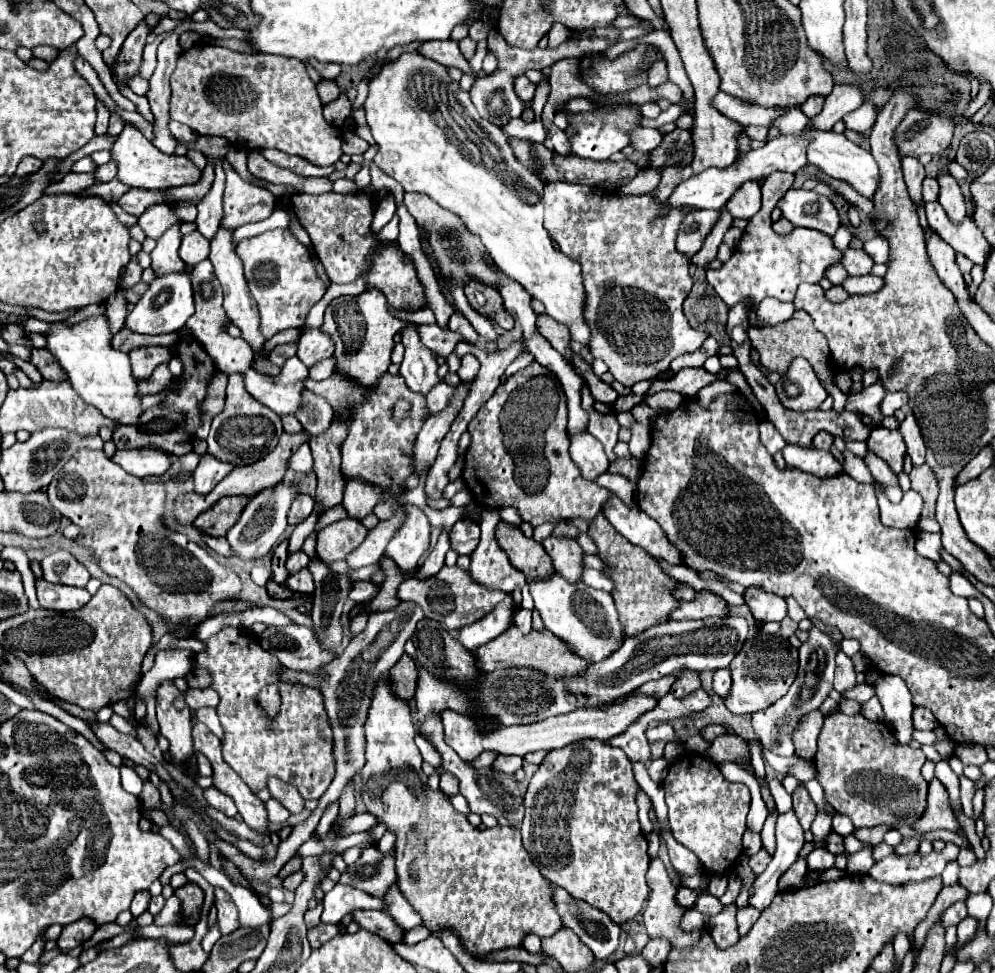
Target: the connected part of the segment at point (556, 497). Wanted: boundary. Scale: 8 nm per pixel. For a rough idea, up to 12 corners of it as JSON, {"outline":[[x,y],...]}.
{"outline":[[552,370],[508,376],[468,424],[462,478],[532,526],[612,492],[568,454]]}

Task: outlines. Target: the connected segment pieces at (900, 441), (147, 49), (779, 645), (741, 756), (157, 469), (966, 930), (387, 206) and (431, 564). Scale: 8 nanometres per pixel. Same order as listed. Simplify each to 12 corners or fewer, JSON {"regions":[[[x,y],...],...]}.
{"regions":[[[874,428],[868,436],[868,450],[902,470],[906,454],[898,430]],[[167,33],[144,47],[139,76],[149,80],[157,66],[157,48]],[[758,634],[730,662],[726,708],[752,714],[792,686],[798,650]],[[722,734],[704,752],[710,760],[734,760],[754,774],[750,748],[738,734]],[[116,450],[112,460],[134,476],[170,468],[166,450]],[[967,916],[957,925],[960,948],[972,939],[977,920]],[[394,194],[380,200],[374,228],[382,230],[396,210]],[[440,530],[438,544],[426,556],[416,578],[430,578],[444,566],[450,550],[448,530]]]}

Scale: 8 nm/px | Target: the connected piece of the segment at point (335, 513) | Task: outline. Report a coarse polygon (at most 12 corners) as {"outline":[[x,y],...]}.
{"outline":[[344,506],[328,508],[320,522],[316,524],[316,532],[336,520],[348,518]]}

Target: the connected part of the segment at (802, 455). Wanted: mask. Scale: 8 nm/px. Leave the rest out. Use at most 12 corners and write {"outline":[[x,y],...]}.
{"outline":[[788,444],[782,456],[788,466],[814,476],[834,476],[842,464],[816,448]]}

